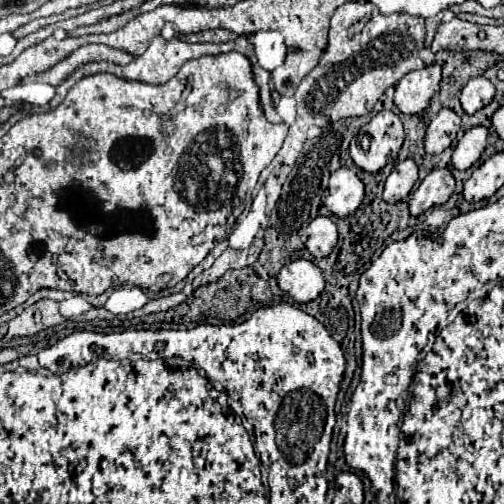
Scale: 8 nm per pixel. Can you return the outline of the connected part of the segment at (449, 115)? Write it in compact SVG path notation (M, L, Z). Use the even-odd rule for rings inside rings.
M443 108L427 126L427 134L425 134L425 152L427 154L441 154L445 148L449 148L449 144L455 140L457 132L459 132L461 120L459 116L449 110Z

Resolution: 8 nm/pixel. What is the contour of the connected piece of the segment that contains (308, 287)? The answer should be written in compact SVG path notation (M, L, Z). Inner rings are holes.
M295 260L283 266L277 276L277 282L279 288L299 304L307 304L315 300L325 286L321 270L309 260Z

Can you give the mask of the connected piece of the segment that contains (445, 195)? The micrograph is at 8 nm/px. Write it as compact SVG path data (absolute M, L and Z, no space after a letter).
M447 168L433 170L421 180L419 188L413 192L409 200L409 214L419 216L431 206L445 204L453 194L453 190L455 190L455 178L451 176L451 172Z

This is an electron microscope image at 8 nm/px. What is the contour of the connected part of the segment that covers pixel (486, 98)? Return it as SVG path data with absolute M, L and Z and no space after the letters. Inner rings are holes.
M477 76L471 78L461 90L461 106L465 114L475 114L483 106L487 106L493 100L493 96L495 96L495 86L485 76Z

